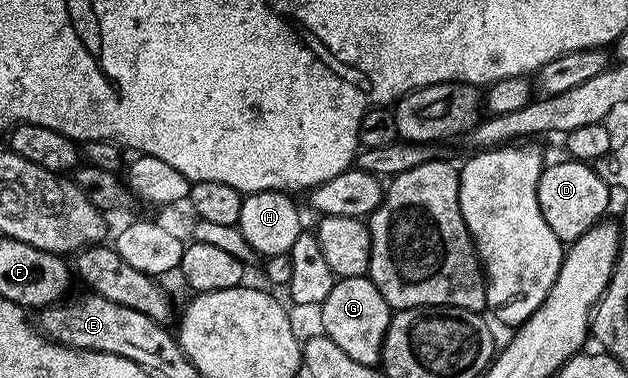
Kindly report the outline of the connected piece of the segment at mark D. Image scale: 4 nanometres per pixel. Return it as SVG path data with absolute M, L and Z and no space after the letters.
M567 162L543 166L538 182L538 200L540 213L544 213L544 221L548 221L548 229L552 229L563 244L569 245L605 216L602 214L610 207L612 189L589 162Z

